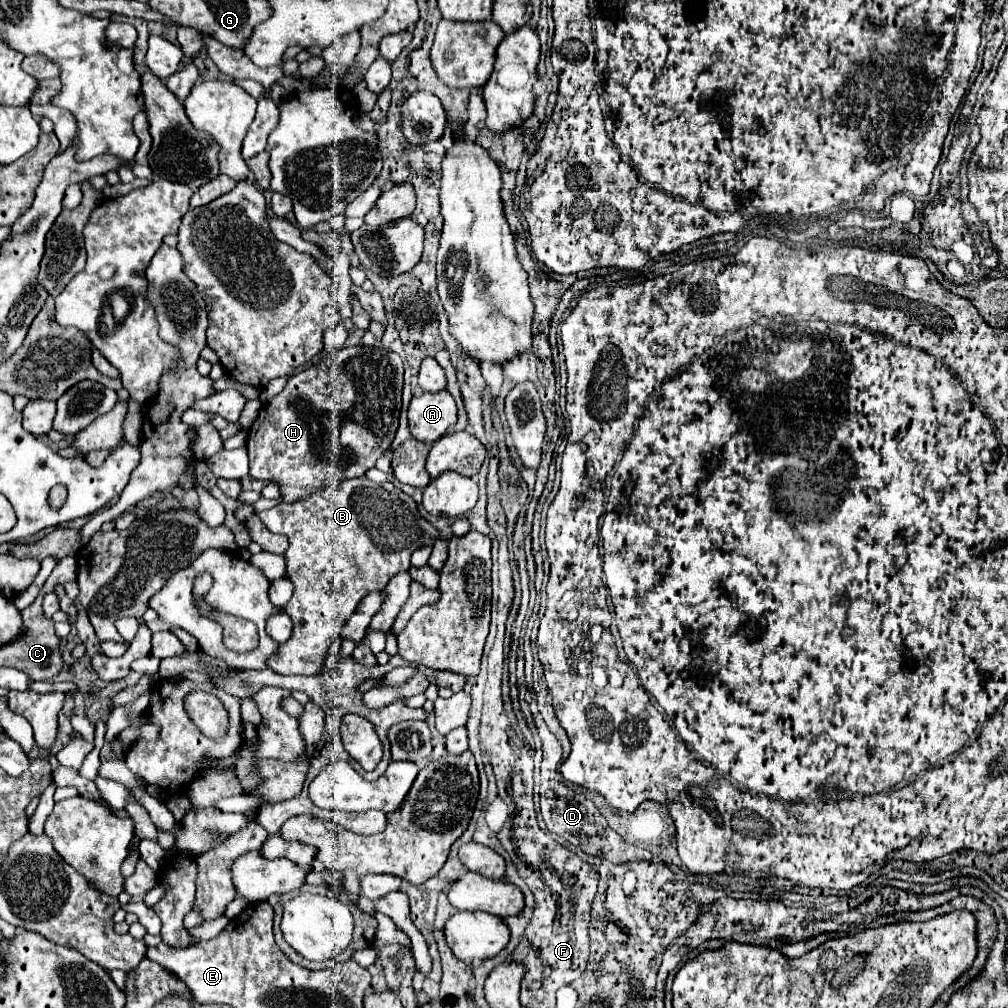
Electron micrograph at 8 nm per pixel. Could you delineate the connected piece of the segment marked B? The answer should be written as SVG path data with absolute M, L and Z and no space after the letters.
M366 477L342 481L338 487L324 487L324 489L320 489L320 491L316 491L314 495L310 495L308 499L302 499L302 501L296 501L296 503L278 503L278 505L274 505L272 509L260 511L260 513L256 513L256 515L258 515L260 521L266 525L268 531L272 531L272 533L286 533L288 543L290 543L290 545L288 545L288 551L284 553L286 565L288 565L286 577L294 583L296 589L294 589L294 595L292 595L290 603L286 605L286 613L290 615L290 619L292 619L292 623L294 623L294 631L292 631L292 637L290 637L286 643L282 643L282 645L278 647L278 651L266 661L266 665L268 665L272 671L282 673L282 675L316 675L316 673L320 671L322 663L324 663L324 657L326 657L326 651L328 651L330 643L340 637L340 629L342 629L344 623L350 619L350 615L356 611L356 605L358 605L370 591L380 591L380 589L384 589L386 583L392 579L392 575L396 575L396 573L400 573L400 571L406 571L406 569L410 567L410 555L412 555L416 549L420 549L420 545L424 545L426 541L430 541L430 537L424 537L424 535L422 535L422 533L430 533L430 531L426 531L426 529L422 527L422 525L426 525L426 521L424 521L424 517L418 513L414 499L408 497L402 489L398 489L398 487L392 485L390 481L386 481L386 483L374 483L374 481L366 479Z

